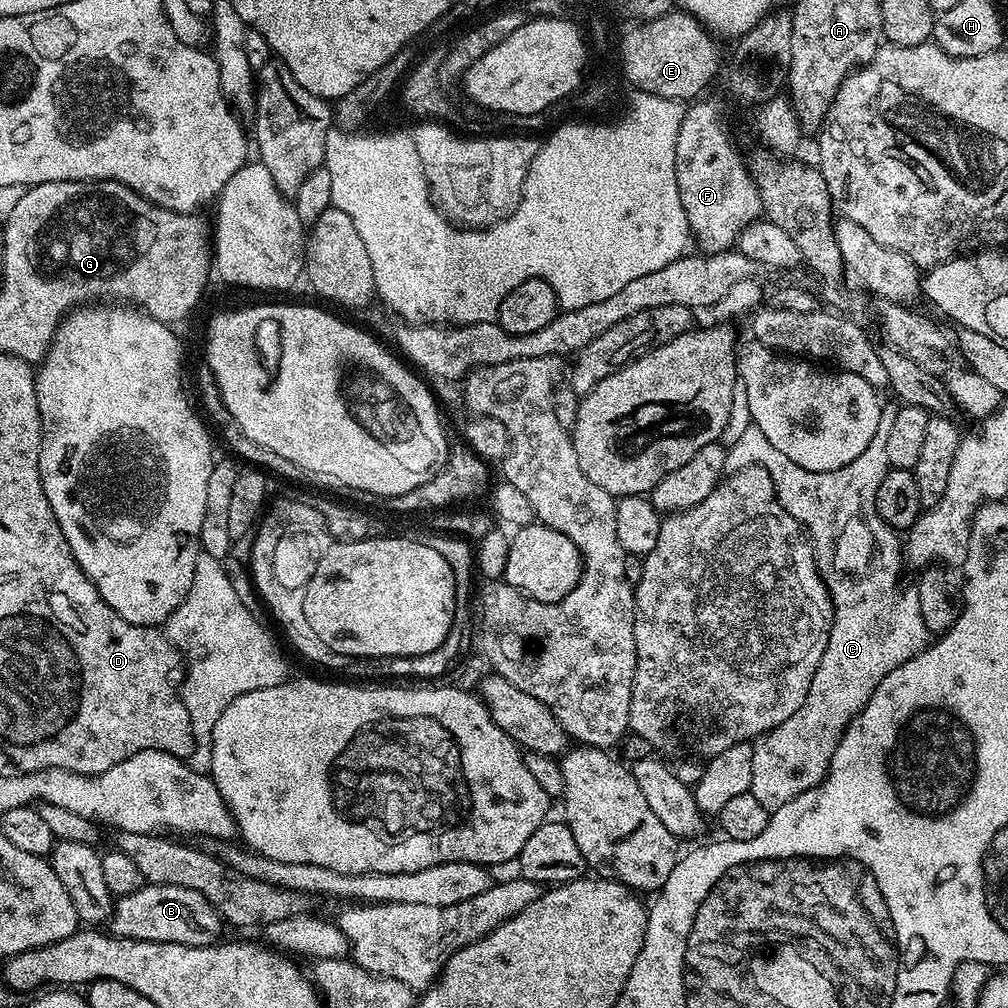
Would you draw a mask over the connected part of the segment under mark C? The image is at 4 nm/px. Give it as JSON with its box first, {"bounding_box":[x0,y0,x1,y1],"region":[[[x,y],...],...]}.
{"bounding_box":[726,406,930,810],"region":[[[888,406],[881,407],[880,421],[878,422],[878,430],[874,434],[874,438],[870,442],[870,446],[866,446],[866,450],[862,450],[862,454],[858,454],[858,458],[854,458],[854,462],[850,462],[846,466],[842,466],[838,470],[830,470],[829,472],[811,472],[805,468],[800,468],[796,464],[788,463],[786,454],[782,454],[782,450],[774,450],[774,446],[770,446],[770,441],[766,439],[766,434],[762,434],[762,430],[758,430],[758,426],[752,423],[746,430],[742,438],[738,442],[734,442],[732,447],[728,448],[728,457],[726,458],[726,469],[735,470],[737,468],[745,468],[746,466],[754,466],[760,464],[764,468],[771,470],[773,473],[780,472],[779,479],[784,480],[812,480],[812,509],[809,510],[807,527],[810,529],[810,539],[812,542],[812,550],[816,554],[816,569],[820,572],[820,577],[823,578],[828,592],[832,596],[832,609],[836,616],[832,620],[832,629],[830,630],[830,638],[826,650],[822,654],[822,662],[818,662],[818,670],[814,674],[814,678],[810,682],[810,690],[806,694],[806,698],[802,702],[802,706],[798,706],[798,710],[794,714],[790,714],[790,718],[786,718],[786,722],[782,722],[782,726],[778,726],[774,730],[765,732],[759,737],[758,743],[754,747],[754,767],[750,773],[750,791],[753,796],[762,802],[762,806],[769,810],[775,810],[786,806],[786,802],[790,802],[794,798],[798,798],[798,794],[802,794],[806,790],[810,790],[814,786],[818,786],[824,781],[828,775],[828,767],[834,758],[834,750],[838,750],[840,739],[843,738],[848,724],[857,714],[866,706],[866,702],[870,702],[870,694],[874,694],[874,690],[878,690],[878,682],[882,682],[882,678],[886,678],[886,674],[890,674],[890,670],[898,670],[898,666],[902,666],[902,662],[910,662],[910,658],[914,658],[920,652],[924,651],[930,643],[930,633],[926,622],[922,622],[922,610],[918,606],[918,594],[915,587],[899,588],[896,583],[900,580],[900,560],[902,564],[902,540],[898,537],[897,529],[886,524],[884,520],[876,513],[876,499],[878,498],[878,486],[882,486],[882,478],[886,478],[889,465],[886,458],[886,438],[889,437],[890,426],[893,425],[897,409]]]}

